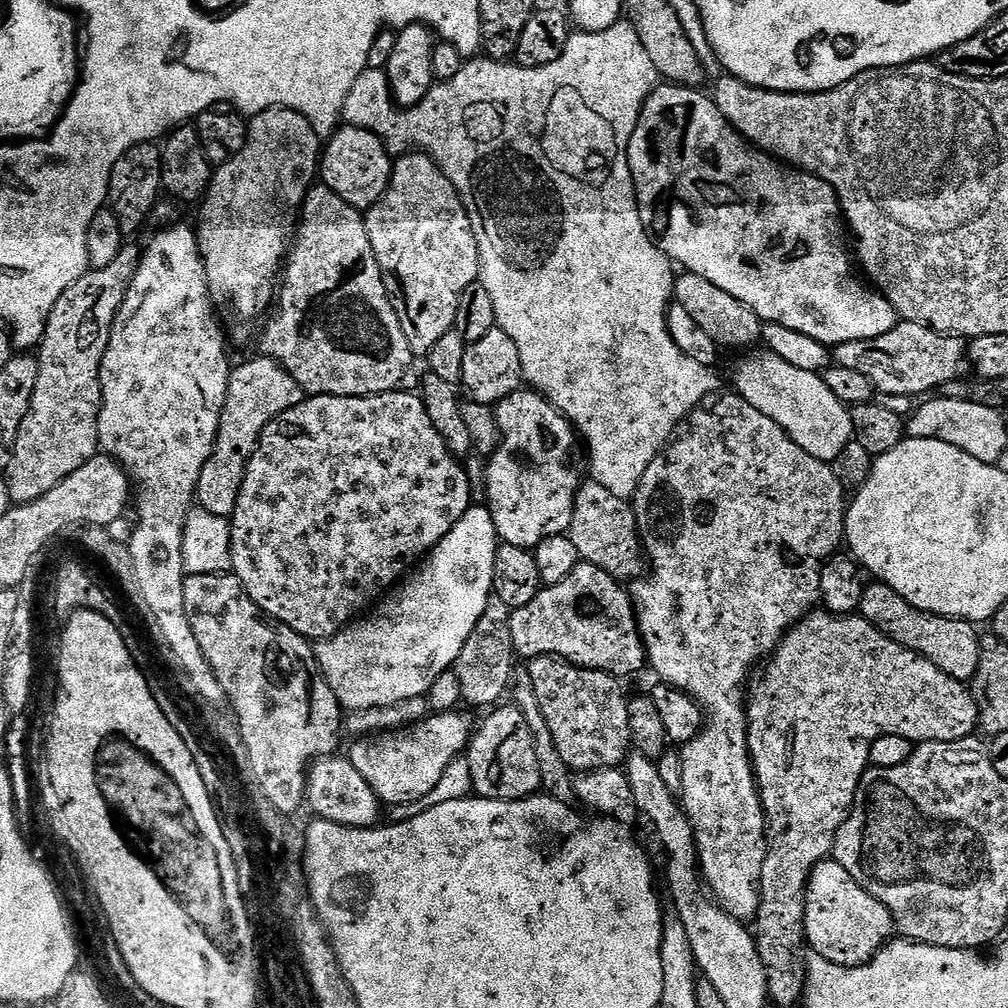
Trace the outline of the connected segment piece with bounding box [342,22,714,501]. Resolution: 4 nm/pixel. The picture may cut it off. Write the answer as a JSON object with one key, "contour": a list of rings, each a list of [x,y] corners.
{"contour":[[[621,22],[615,24],[613,28],[607,28],[601,32],[585,32],[583,30],[576,30],[569,35],[566,42],[566,50],[562,54],[562,58],[558,58],[558,62],[550,62],[550,66],[538,66],[537,68],[524,68],[515,62],[497,62],[491,58],[472,58],[467,61],[465,68],[460,68],[452,77],[449,78],[445,84],[440,82],[433,83],[432,88],[426,94],[426,98],[422,98],[420,104],[407,110],[401,110],[396,101],[392,99],[392,87],[388,84],[387,71],[380,71],[367,67],[364,72],[354,82],[354,86],[350,86],[350,94],[346,94],[346,102],[344,103],[343,123],[353,124],[359,128],[370,130],[374,134],[378,134],[381,140],[388,145],[389,149],[396,150],[396,147],[407,149],[411,146],[413,149],[421,152],[427,152],[432,157],[438,167],[446,174],[446,178],[450,178],[450,182],[458,190],[458,194],[462,198],[462,202],[468,211],[470,222],[474,226],[474,238],[478,242],[478,250],[480,251],[480,279],[479,283],[486,286],[487,292],[490,294],[491,300],[494,302],[494,314],[496,315],[496,327],[501,328],[506,334],[510,334],[510,342],[514,342],[514,346],[518,346],[518,354],[520,355],[520,365],[524,371],[523,379],[528,380],[533,389],[539,392],[541,396],[545,396],[560,413],[572,423],[573,428],[577,433],[588,443],[588,452],[586,448],[586,456],[592,459],[592,472],[590,472],[591,479],[597,480],[602,486],[606,486],[606,490],[610,494],[614,494],[614,498],[622,498],[626,501],[631,501],[636,495],[638,486],[642,482],[642,478],[646,474],[646,470],[650,466],[650,462],[654,462],[654,458],[659,452],[663,452],[666,445],[677,435],[678,429],[687,421],[688,417],[693,412],[697,411],[705,403],[704,400],[708,396],[708,391],[712,388],[712,368],[703,368],[701,364],[693,364],[692,359],[686,354],[682,354],[682,350],[678,350],[678,345],[674,343],[674,338],[670,338],[670,330],[668,329],[668,309],[674,300],[674,265],[668,259],[659,246],[654,243],[652,239],[646,234],[646,230],[642,226],[642,218],[638,210],[638,202],[636,201],[636,187],[632,181],[630,174],[630,162],[628,161],[628,147],[630,146],[630,138],[634,134],[634,130],[638,126],[638,118],[640,111],[644,108],[644,103],[648,101],[648,95],[651,94],[653,88],[657,87],[658,77],[656,75],[656,67],[654,62],[650,62],[650,54],[646,54],[646,49],[643,48],[642,42],[638,38],[638,34],[632,29],[631,23]]]}

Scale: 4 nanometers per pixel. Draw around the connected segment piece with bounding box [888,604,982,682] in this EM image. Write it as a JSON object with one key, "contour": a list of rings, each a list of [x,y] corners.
{"contour":[[[909,604],[904,608],[904,630],[891,632],[889,638],[914,650],[922,658],[934,662],[938,670],[950,674],[950,678],[971,681],[982,666],[980,640],[976,637],[977,625],[970,620],[955,620],[949,616],[935,616],[918,610]]]}

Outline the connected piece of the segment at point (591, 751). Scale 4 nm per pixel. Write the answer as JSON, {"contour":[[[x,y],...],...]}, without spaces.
{"contour":[[[534,690],[534,694],[538,694],[538,706],[542,706],[546,726],[550,726],[552,744],[558,750],[558,754],[562,754],[562,762],[566,762],[566,766],[571,768],[573,773],[593,772],[599,768],[620,768],[627,761],[632,739],[630,738],[630,714],[628,713],[629,697],[626,695],[626,690],[612,690],[610,694],[542,694],[542,690]]]}

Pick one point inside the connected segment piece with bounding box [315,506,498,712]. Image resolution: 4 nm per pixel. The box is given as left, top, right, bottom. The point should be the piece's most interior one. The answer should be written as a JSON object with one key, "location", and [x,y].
{"location":[412,636]}

